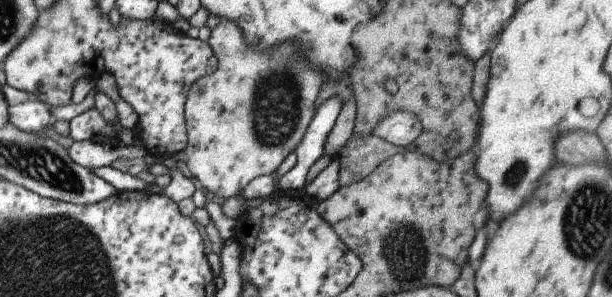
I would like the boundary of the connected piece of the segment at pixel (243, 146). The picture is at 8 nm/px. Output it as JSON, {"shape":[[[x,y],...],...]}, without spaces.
{"shape":[[[222,20],[214,30],[211,30],[207,43],[218,60],[218,68],[216,68],[216,72],[199,78],[198,84],[192,85],[189,90],[188,98],[185,102],[185,120],[187,124],[187,145],[184,150],[186,153],[185,162],[188,170],[190,170],[190,174],[200,180],[200,184],[206,190],[209,190],[210,196],[218,196],[222,200],[228,200],[228,198],[236,196],[238,192],[242,192],[254,178],[264,176],[264,174],[272,175],[278,166],[298,148],[308,130],[308,125],[313,121],[314,110],[316,110],[316,98],[318,98],[320,86],[324,82],[324,76],[322,76],[322,72],[318,68],[310,66],[304,60],[304,54],[300,52],[300,48],[296,48],[296,44],[292,44],[292,40],[288,40],[288,44],[280,44],[280,48],[268,48],[264,52],[262,50],[252,50],[246,44],[246,40],[244,40],[244,32],[240,32],[236,22],[232,22],[232,20]]]}

